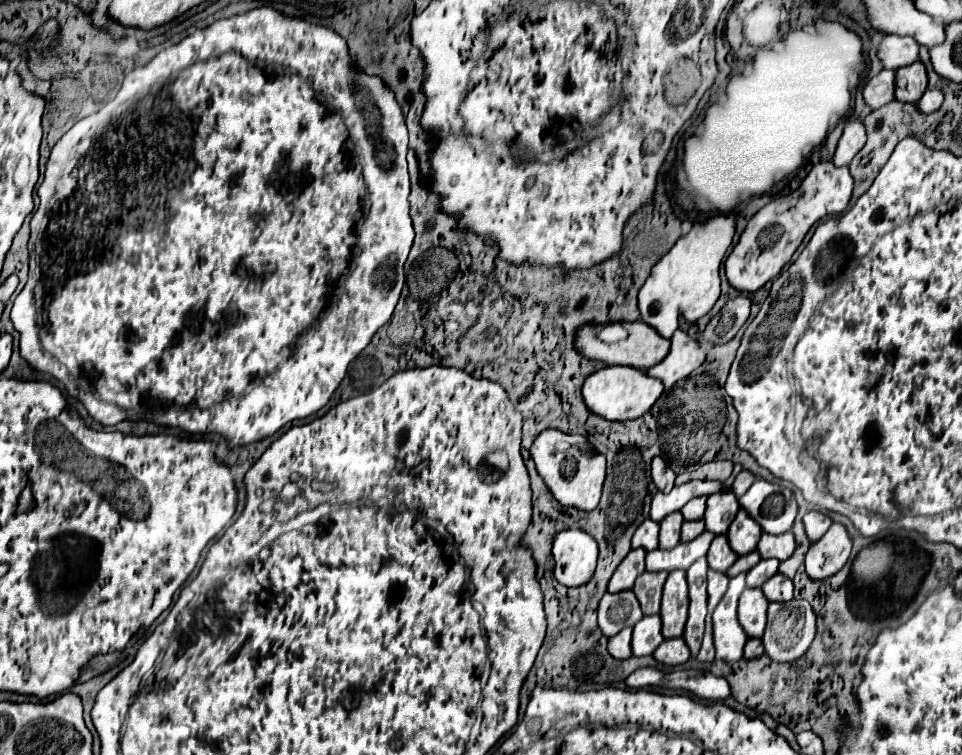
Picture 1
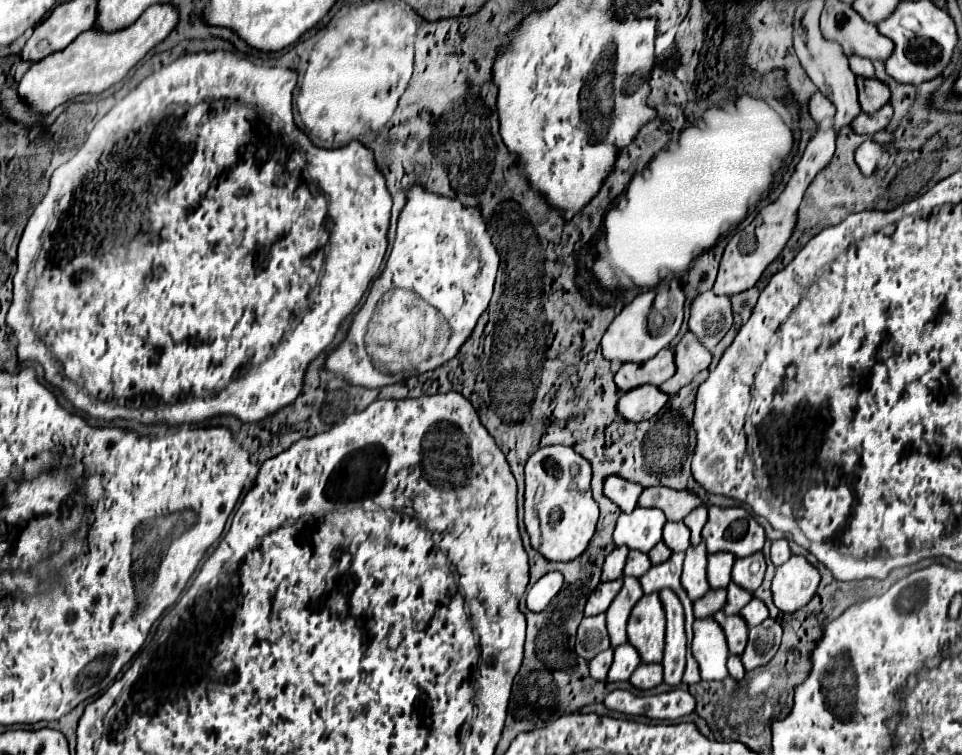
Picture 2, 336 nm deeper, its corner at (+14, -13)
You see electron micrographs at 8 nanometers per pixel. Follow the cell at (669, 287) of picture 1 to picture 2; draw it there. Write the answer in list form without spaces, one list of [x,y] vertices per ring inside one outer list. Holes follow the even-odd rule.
[[[672,279],[668,281],[668,287],[670,287],[670,317],[666,321],[666,331],[662,331],[660,335],[652,335],[648,331],[648,313],[652,309],[652,303],[654,303],[654,297],[656,297],[656,289],[650,289],[650,291],[644,291],[640,295],[634,297],[632,303],[628,303],[616,317],[614,321],[610,323],[608,331],[604,333],[602,337],[602,353],[606,359],[610,361],[618,361],[618,363],[646,363],[650,361],[660,349],[668,347],[668,343],[678,335],[680,331],[680,325],[682,325],[682,319],[684,319],[684,307],[686,307],[686,295],[684,295],[684,289],[682,289],[682,283]]]

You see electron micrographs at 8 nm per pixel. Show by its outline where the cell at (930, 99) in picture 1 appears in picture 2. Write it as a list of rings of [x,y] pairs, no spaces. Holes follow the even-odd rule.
[[[884,105],[884,109],[880,109],[880,113],[874,113],[874,115],[860,113],[860,117],[856,117],[852,127],[860,135],[874,137],[878,131],[882,131],[890,123],[890,119],[892,119],[892,105]]]

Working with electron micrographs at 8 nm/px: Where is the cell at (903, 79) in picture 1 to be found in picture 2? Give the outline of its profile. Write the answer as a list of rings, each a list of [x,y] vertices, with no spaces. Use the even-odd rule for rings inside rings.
[[[858,77],[856,83],[858,83],[858,97],[860,97],[860,105],[864,113],[876,113],[890,101],[888,85],[884,85],[876,77],[872,79]]]

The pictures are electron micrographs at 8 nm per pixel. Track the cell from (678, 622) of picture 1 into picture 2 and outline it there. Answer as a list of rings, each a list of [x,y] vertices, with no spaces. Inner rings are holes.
[[[658,593],[644,595],[628,619],[628,643],[632,643],[644,663],[660,663],[664,653],[664,605]]]

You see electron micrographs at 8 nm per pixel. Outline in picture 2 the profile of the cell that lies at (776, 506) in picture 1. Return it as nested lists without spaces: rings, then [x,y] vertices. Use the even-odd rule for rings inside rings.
[[[708,507],[708,521],[702,529],[708,553],[730,551],[746,557],[764,547],[764,529],[744,507]]]

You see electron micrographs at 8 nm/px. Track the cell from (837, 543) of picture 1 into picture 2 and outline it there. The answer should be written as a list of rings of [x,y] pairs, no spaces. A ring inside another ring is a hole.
[[[792,555],[784,565],[776,567],[772,581],[774,605],[782,613],[794,613],[804,607],[820,585],[818,569],[802,555]]]

